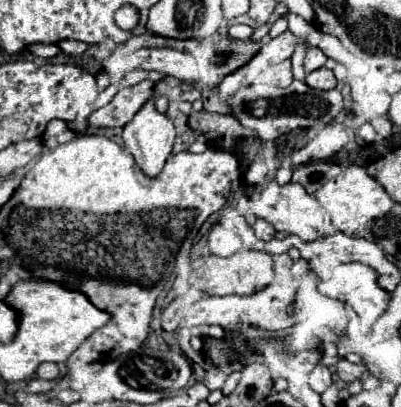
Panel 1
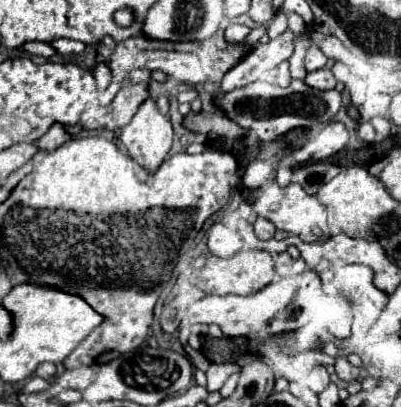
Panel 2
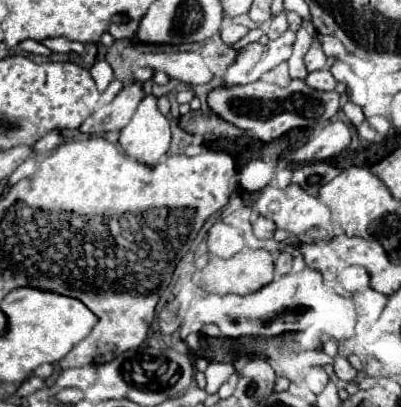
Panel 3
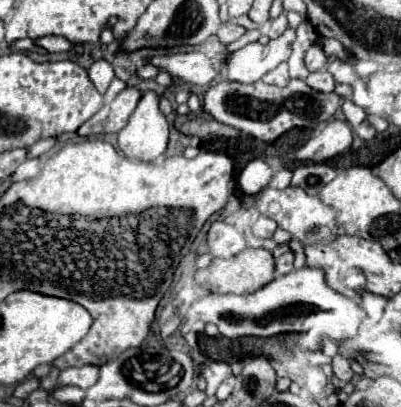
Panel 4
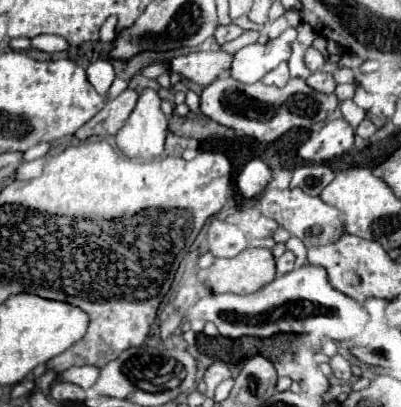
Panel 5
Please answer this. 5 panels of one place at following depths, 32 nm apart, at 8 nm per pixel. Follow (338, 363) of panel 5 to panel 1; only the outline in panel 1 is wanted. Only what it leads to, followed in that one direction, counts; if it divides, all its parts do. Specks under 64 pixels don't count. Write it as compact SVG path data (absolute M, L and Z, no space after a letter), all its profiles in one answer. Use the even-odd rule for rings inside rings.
M340 358L336 370L338 370L340 380L344 380L344 382L350 384L352 380L358 380L358 378L364 374L366 366L364 366L364 364L350 364L346 358Z

